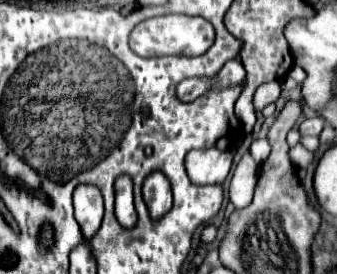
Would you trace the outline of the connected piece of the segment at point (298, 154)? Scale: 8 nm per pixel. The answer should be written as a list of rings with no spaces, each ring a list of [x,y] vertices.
[[[293,145],[293,147],[289,149],[289,157],[291,157],[291,161],[293,161],[293,165],[295,165],[297,169],[305,169],[305,167],[311,163],[313,153],[307,151],[303,145]]]

